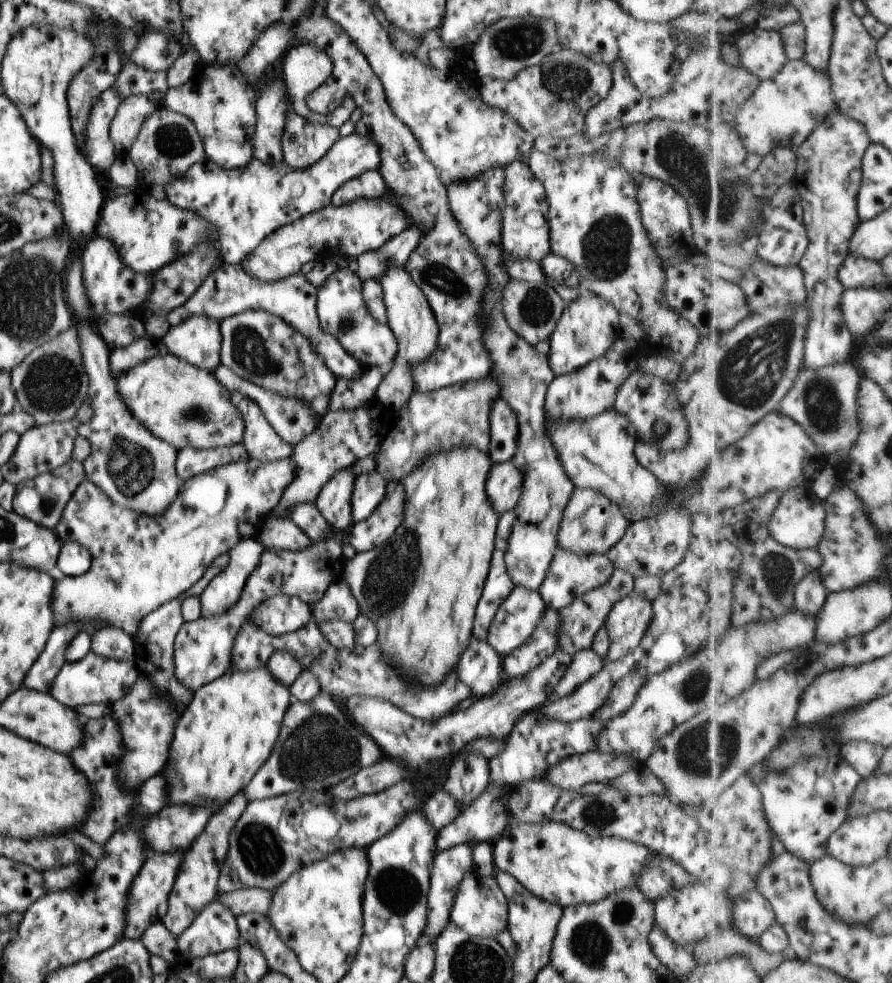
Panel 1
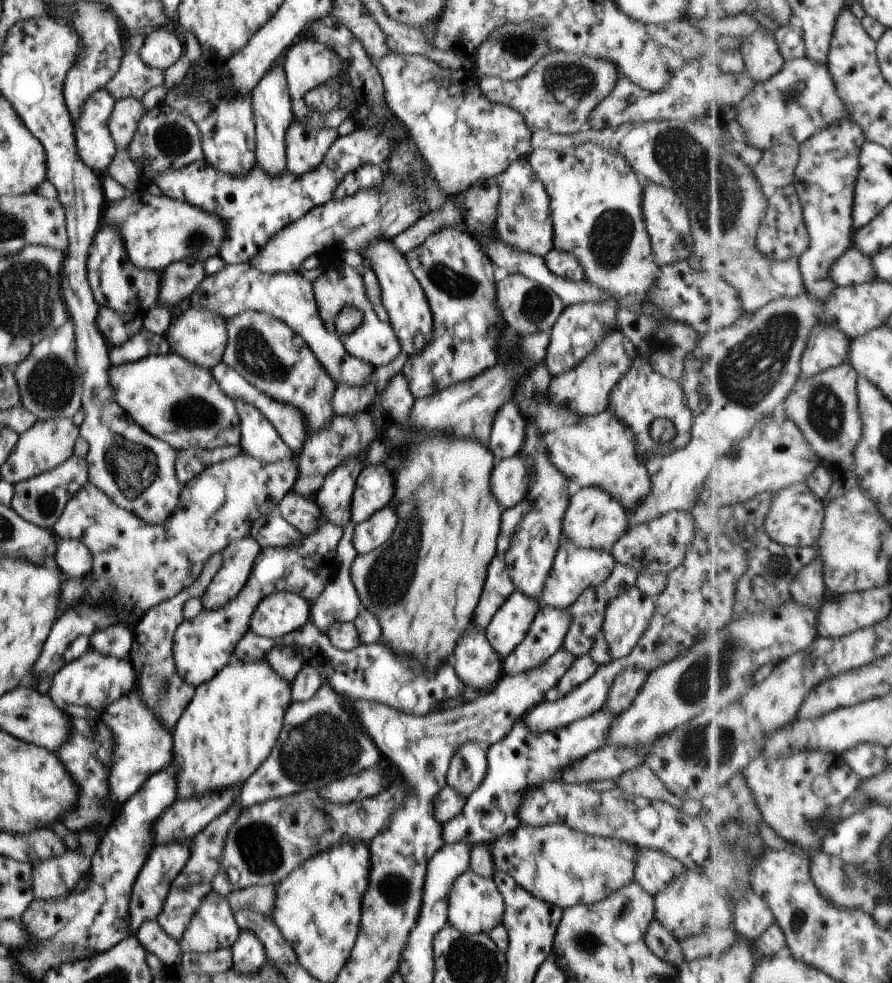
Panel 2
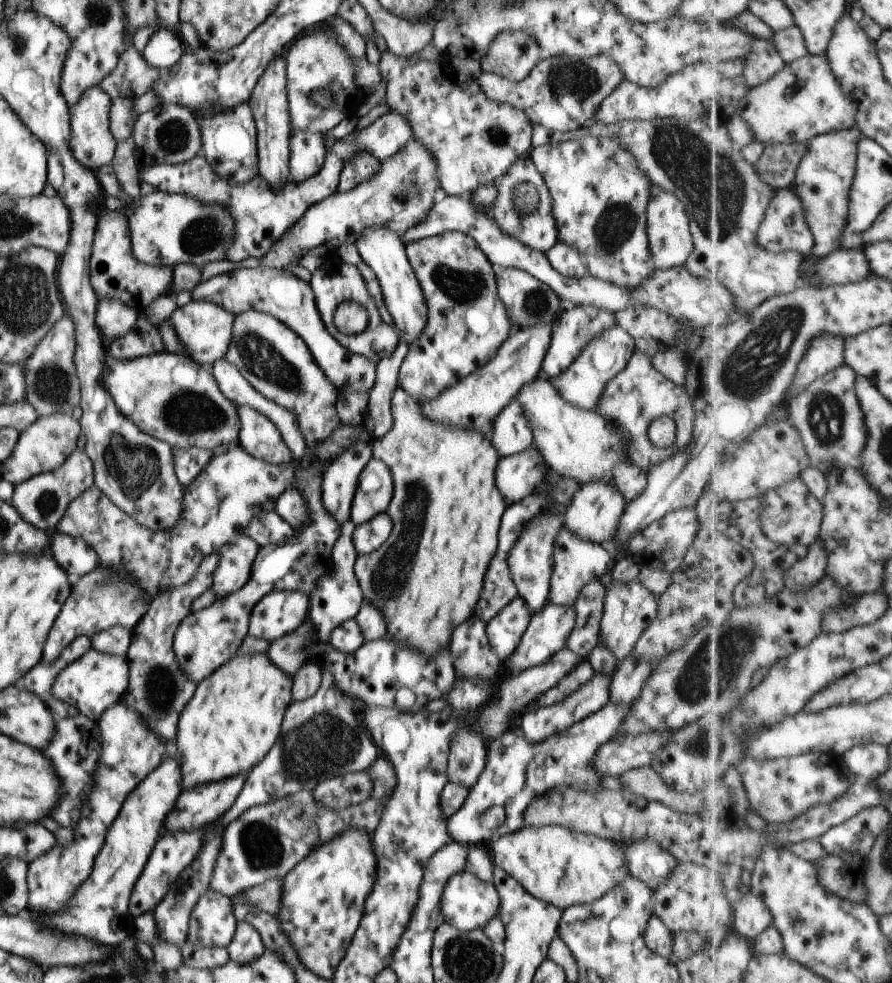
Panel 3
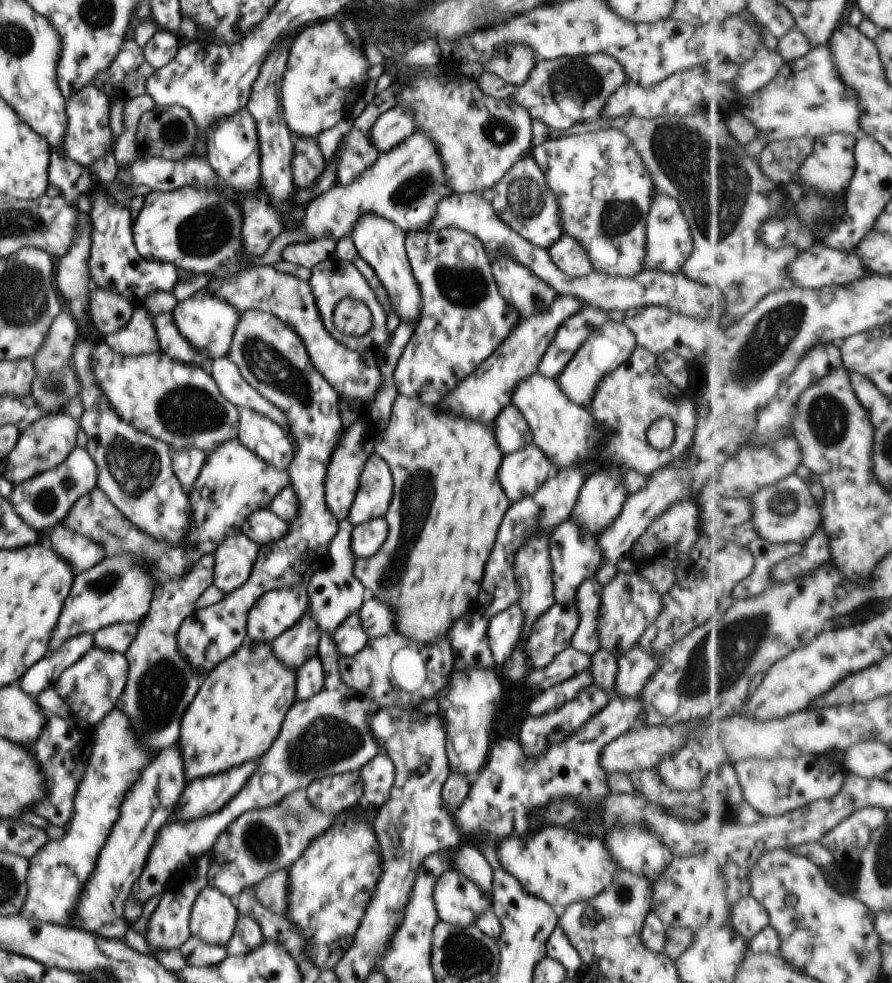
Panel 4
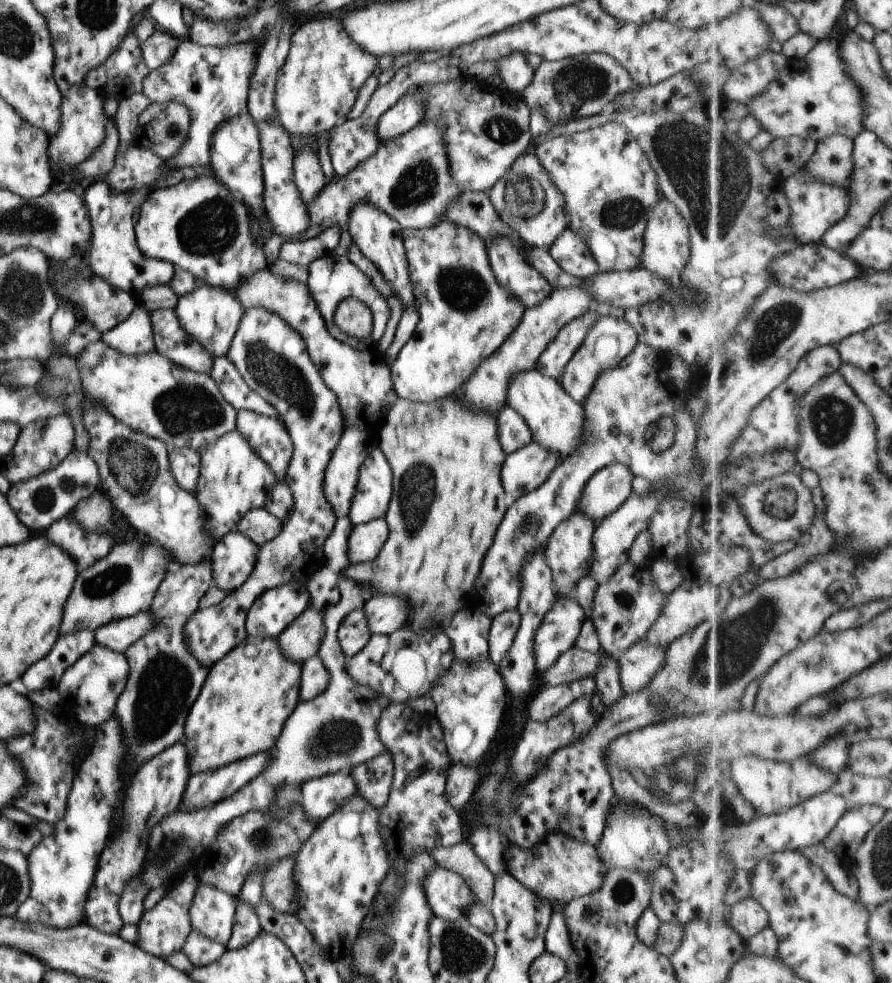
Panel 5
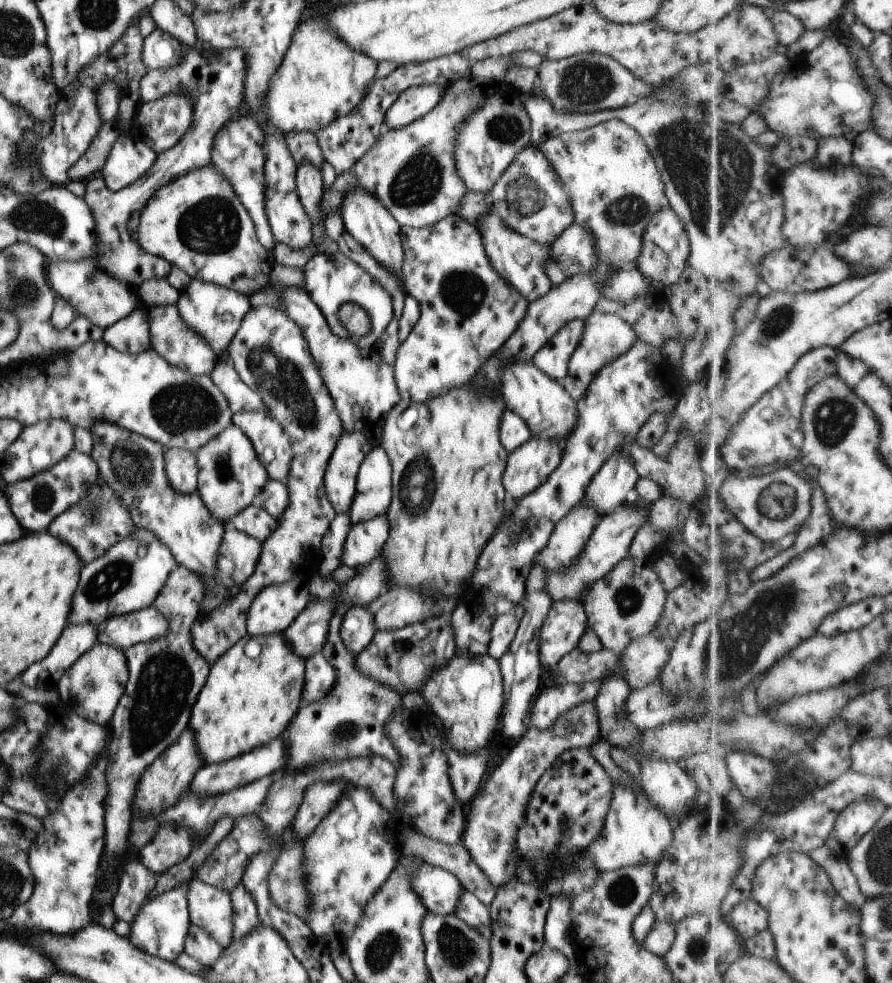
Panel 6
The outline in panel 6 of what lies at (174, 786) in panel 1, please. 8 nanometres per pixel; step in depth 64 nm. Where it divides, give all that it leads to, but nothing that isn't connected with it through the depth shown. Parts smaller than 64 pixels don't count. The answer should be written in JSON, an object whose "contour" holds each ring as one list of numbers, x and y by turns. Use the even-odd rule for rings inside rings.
{"contour":[[247,633,223,656,220,656,216,663,212,663,208,679,194,704,189,726,195,734,197,748,205,764,230,761,232,758,270,743,277,737,284,736,292,718,302,706,306,659,295,654,280,633,258,636,262,653,258,658,248,658,244,647,252,638,254,636]]}

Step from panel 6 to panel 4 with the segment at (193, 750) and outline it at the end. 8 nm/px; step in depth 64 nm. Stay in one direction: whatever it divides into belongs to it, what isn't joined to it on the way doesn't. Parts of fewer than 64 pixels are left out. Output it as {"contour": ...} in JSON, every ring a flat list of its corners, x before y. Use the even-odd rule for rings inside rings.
{"contour":[[178,743,166,746,156,755,154,762,142,770,138,782,132,784,132,788,126,792,126,798,120,808,120,818,116,820,108,842,100,850,96,868,78,898,76,912,70,922,72,927,84,928,108,940,124,941,128,928,132,926,124,916,126,900,130,898,134,882,144,870,160,826,164,826,174,816,174,806,178,804,178,798,186,785,180,746]]}

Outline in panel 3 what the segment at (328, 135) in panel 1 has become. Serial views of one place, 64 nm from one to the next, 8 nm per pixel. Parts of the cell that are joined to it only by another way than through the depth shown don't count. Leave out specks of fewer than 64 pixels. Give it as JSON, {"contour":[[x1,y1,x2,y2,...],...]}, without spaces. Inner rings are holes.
{"contour":[[304,130,290,132,290,178,302,182,318,174,327,155,324,134]]}

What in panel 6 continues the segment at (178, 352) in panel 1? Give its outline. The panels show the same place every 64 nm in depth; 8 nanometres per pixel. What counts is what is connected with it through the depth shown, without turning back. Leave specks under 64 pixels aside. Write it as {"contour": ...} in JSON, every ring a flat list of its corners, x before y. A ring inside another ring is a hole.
{"contour":[[192,279,186,289,180,291,179,294,180,297,175,306,180,317,190,329,196,331,210,344,218,356,222,356,252,308,249,297,199,279]]}

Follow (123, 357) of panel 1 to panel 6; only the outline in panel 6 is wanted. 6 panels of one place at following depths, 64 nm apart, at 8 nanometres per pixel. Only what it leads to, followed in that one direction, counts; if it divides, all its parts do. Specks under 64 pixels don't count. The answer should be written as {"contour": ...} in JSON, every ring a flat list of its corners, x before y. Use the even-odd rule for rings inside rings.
{"contour":[[142,305,129,316,103,330,103,339,122,353,139,354,151,349,151,337]]}

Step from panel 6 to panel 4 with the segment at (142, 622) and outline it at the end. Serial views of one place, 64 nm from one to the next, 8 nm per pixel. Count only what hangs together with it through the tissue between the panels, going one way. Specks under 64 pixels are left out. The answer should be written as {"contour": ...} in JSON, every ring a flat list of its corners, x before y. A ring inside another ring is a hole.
{"contour":[[140,622,113,624,108,628,97,630,93,634,94,647,124,655,132,640,136,638,138,628,140,628]]}

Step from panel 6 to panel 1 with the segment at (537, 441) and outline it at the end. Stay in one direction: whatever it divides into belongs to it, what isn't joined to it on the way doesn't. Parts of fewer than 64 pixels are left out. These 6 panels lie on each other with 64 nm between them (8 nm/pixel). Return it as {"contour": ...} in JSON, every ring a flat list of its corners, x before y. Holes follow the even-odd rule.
{"contour":[[512,459,492,464,485,487,496,514,501,515,515,508,522,494,522,480,524,476]]}

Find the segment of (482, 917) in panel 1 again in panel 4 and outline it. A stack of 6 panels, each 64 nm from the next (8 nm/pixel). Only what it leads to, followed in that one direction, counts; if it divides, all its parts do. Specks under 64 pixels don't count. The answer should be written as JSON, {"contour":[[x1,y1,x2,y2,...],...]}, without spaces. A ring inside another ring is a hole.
{"contour":[[447,870,434,884,434,904,444,922,466,928,492,908,492,896,484,894,465,874]]}

